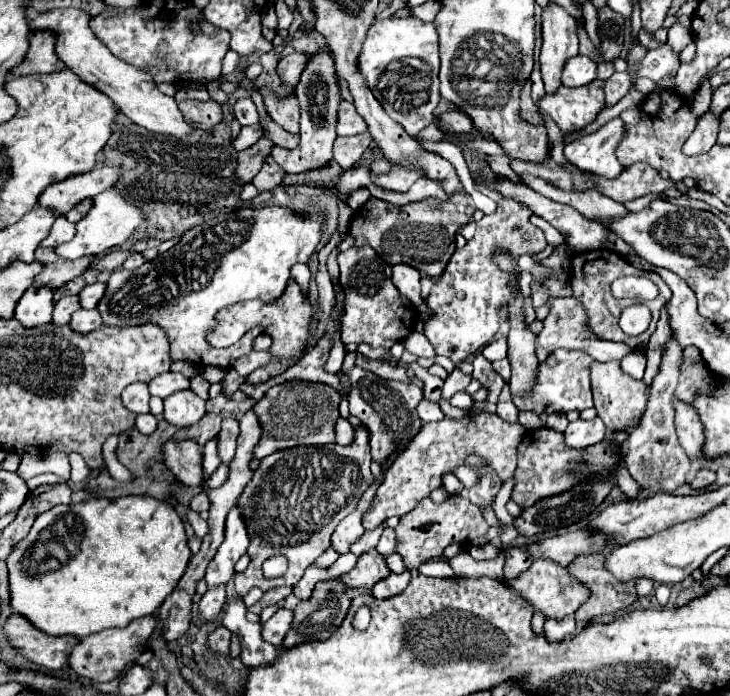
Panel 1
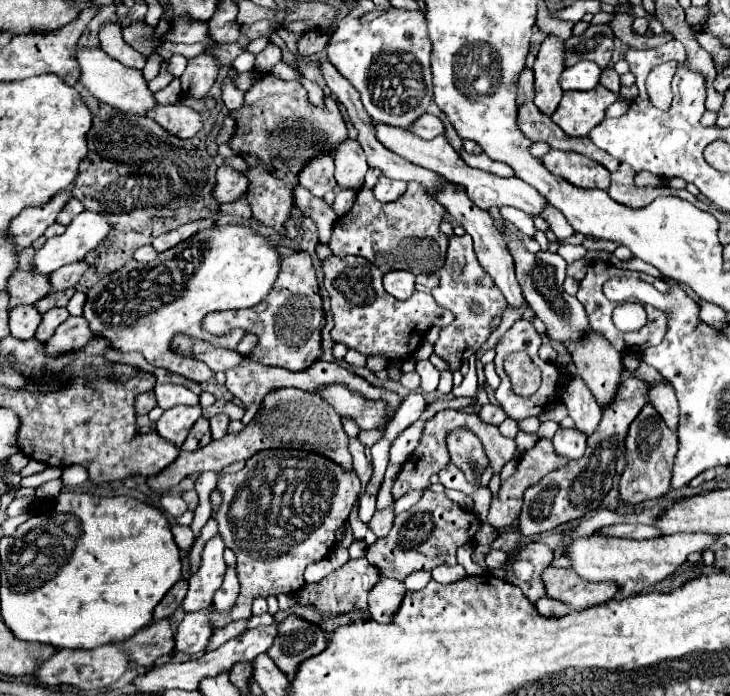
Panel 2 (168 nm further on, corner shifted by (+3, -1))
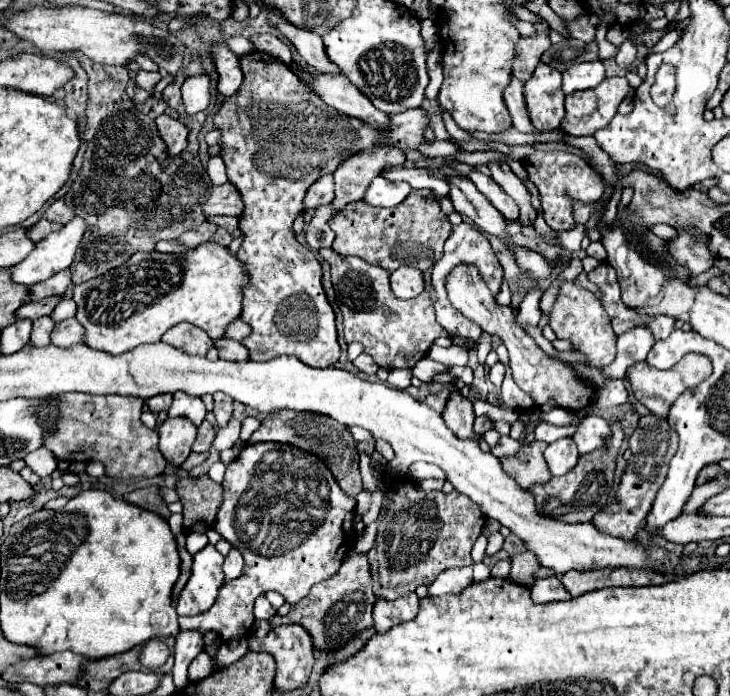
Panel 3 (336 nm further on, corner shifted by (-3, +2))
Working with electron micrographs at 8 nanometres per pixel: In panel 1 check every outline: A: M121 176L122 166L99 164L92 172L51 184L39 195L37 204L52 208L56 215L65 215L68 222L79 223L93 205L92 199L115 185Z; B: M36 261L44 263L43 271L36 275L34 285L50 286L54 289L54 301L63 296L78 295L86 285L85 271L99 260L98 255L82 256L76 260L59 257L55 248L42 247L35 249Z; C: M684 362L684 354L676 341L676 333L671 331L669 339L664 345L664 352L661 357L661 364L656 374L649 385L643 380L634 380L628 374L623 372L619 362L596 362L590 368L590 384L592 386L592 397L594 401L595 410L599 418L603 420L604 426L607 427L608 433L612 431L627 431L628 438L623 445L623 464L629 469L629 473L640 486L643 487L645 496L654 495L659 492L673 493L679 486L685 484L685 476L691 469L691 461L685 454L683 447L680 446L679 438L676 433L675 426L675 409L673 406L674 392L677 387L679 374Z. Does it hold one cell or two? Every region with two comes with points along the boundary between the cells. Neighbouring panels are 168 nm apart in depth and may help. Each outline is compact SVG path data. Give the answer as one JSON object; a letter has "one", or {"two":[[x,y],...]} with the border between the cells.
{"A":{"two":[[91,199],[85,197],[65,214]]},"B":{"two":[[82,275],[73,277],[60,287],[54,289]]},"C":{"two":[[648,387],[646,407],[638,423],[629,433]]}}

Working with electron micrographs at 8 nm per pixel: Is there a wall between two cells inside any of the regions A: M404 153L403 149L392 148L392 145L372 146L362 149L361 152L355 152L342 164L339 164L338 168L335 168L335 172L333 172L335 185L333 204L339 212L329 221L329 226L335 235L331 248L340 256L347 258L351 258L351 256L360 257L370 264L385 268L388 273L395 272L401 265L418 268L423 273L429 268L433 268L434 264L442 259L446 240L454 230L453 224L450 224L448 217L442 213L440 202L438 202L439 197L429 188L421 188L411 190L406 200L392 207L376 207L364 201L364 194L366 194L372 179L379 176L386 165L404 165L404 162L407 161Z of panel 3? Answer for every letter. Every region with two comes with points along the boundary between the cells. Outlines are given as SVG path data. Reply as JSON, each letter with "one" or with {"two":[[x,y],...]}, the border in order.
{"A":{"two":[[363,199],[349,201],[339,211]]}}

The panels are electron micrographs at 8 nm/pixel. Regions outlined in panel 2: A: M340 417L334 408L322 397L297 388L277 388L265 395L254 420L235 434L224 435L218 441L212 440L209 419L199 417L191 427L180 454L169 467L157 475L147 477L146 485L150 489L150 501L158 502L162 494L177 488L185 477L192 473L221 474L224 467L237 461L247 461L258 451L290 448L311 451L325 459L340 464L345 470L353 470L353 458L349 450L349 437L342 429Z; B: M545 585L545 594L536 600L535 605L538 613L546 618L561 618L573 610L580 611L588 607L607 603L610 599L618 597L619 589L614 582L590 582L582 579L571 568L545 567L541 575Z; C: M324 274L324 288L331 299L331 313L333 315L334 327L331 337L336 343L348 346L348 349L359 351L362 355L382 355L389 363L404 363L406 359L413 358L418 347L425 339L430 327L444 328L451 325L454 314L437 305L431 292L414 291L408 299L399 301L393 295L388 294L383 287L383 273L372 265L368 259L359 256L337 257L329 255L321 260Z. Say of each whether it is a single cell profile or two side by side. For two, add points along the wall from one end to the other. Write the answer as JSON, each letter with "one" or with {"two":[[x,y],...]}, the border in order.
{"A":{"two":[[212,441],[196,450],[182,449]]},"B":{"two":[[545,594],[558,601],[563,601],[572,610]]},"C":"one"}

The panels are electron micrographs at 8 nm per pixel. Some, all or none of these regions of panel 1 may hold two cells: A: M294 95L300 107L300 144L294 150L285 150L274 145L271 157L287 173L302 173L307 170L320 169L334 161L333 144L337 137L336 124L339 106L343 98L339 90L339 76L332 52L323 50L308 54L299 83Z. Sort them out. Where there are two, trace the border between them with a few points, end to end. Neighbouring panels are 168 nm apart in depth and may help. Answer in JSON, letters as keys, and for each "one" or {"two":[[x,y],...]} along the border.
{"A":"one"}

